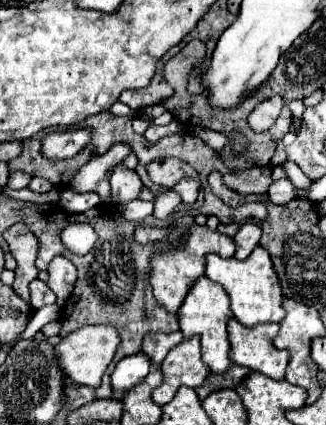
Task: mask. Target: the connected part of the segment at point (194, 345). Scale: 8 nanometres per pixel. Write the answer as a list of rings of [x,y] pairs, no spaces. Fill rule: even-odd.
[[[200,337],[184,339],[182,343],[178,343],[166,355],[164,363],[160,363],[160,371],[164,375],[164,381],[152,391],[152,399],[158,405],[168,403],[176,395],[180,385],[192,389],[200,387],[210,373],[210,367],[202,361],[200,355]]]

